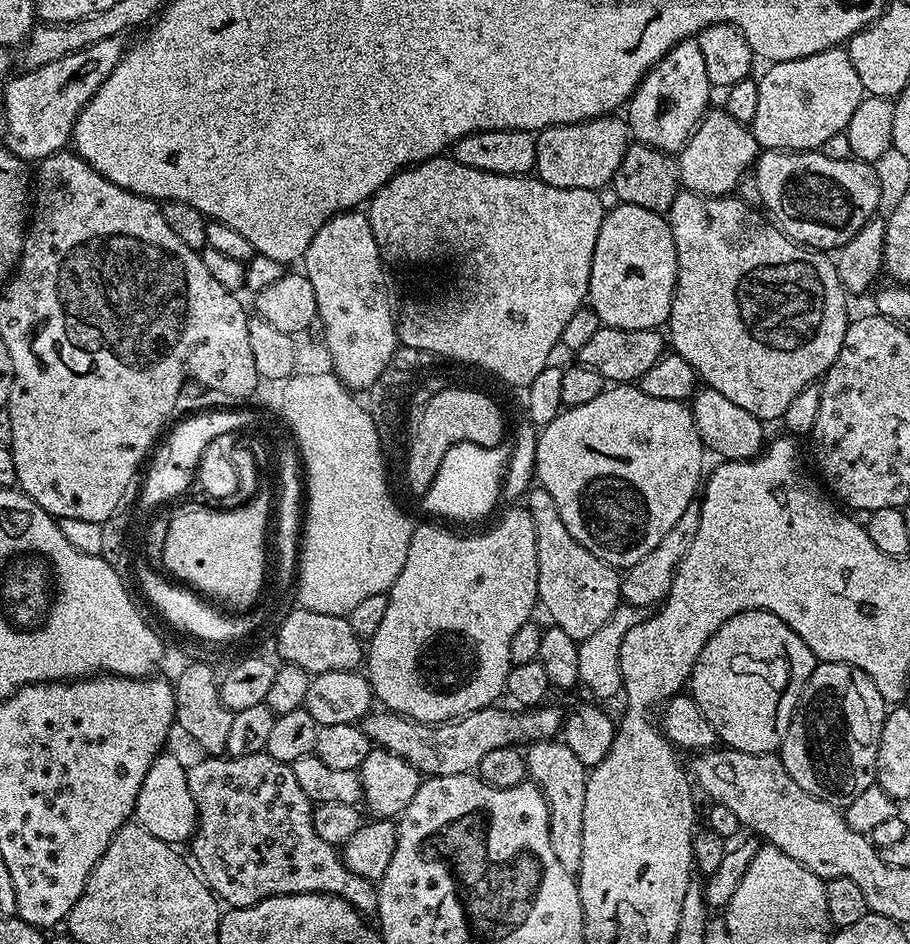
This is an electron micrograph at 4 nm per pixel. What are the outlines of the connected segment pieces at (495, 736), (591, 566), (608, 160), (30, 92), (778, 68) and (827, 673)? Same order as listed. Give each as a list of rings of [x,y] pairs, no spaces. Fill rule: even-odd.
[[[537,706],[531,710],[507,712],[500,707],[483,708],[468,716],[459,716],[456,720],[437,724],[409,720],[406,716],[399,716],[397,712],[372,710],[364,717],[362,727],[375,747],[398,754],[398,758],[410,762],[410,766],[414,766],[414,770],[418,770],[424,778],[475,773],[482,758],[486,758],[490,750],[531,746],[537,740],[551,740],[561,735],[565,718],[563,711],[559,712],[556,708],[548,708],[549,706]]]
[[[533,487],[526,496],[526,507],[534,522],[534,538],[538,546],[538,590],[536,591],[542,608],[552,615],[551,623],[566,630],[570,638],[577,642],[590,638],[616,608],[621,607],[621,573],[611,568],[602,558],[590,554],[562,522],[558,506],[546,489]]]
[[[619,115],[596,116],[593,120],[583,120],[581,124],[559,124],[550,126],[536,136],[535,175],[550,186],[558,186],[566,190],[597,191],[611,185],[618,166],[622,166],[622,158],[630,143],[630,129],[627,119]]]
[[[120,36],[94,42],[78,54],[66,54],[58,62],[21,71],[20,77],[9,79],[4,92],[4,140],[3,147],[25,162],[39,162],[69,147],[76,119],[82,109],[94,98],[94,94],[110,78],[114,66],[124,56],[126,44]]]
[[[837,46],[827,48],[824,52],[818,54],[810,54],[806,58],[798,58],[797,60],[777,60],[764,72],[764,77],[758,80],[758,110],[754,110],[754,118],[750,125],[754,138],[760,143],[761,149],[775,150],[778,152],[811,152],[819,150],[822,142],[826,142],[826,138],[838,134],[847,128],[850,117],[854,115],[854,110],[858,110],[858,106],[865,98],[864,87],[862,82],[858,82],[858,70],[854,70],[854,62],[850,62],[847,51],[843,47]]]
[[[842,662],[817,663],[816,669],[810,674],[810,678],[802,690],[800,701],[796,704],[796,713],[792,716],[790,726],[786,730],[786,738],[780,743],[778,749],[780,761],[786,766],[790,778],[794,778],[794,782],[798,782],[798,786],[802,786],[802,790],[806,790],[810,794],[814,794],[831,804],[847,806],[858,798],[858,794],[862,794],[862,790],[866,790],[876,782],[876,755],[878,754],[878,742],[882,738],[882,726],[884,725],[885,715],[886,701],[882,698],[882,694],[878,694],[878,686],[874,686],[872,679],[862,670]]]

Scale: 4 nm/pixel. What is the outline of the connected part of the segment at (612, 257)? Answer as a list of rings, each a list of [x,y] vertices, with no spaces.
[[[620,204],[613,211],[607,213],[598,230],[598,242],[594,246],[594,258],[590,266],[590,282],[588,283],[587,303],[595,310],[600,319],[601,325],[606,328],[621,328],[623,332],[630,330],[646,330],[647,328],[659,329],[667,325],[668,316],[672,313],[672,295],[676,289],[676,251],[674,250],[674,238],[668,225],[667,219],[661,213],[642,210],[642,206],[630,206],[629,204]]]

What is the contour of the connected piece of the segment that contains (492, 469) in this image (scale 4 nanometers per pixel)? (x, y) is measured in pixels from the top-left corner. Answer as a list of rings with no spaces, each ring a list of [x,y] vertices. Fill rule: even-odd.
[[[459,443],[446,452],[438,475],[420,504],[430,512],[452,520],[478,520],[488,515],[500,500],[504,473],[510,460],[511,445],[480,447],[472,443]]]

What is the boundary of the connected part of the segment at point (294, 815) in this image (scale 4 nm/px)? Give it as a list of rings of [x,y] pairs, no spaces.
[[[265,751],[200,759],[204,760],[187,769],[190,798],[196,807],[194,831],[190,837],[191,859],[217,900],[229,909],[249,908],[271,896],[319,892],[325,896],[341,896],[361,914],[375,913],[377,885],[354,874],[344,865],[341,853],[318,838],[318,830],[314,830],[312,821],[314,805],[302,786],[298,786],[291,764],[278,762],[278,758],[270,758]]]

